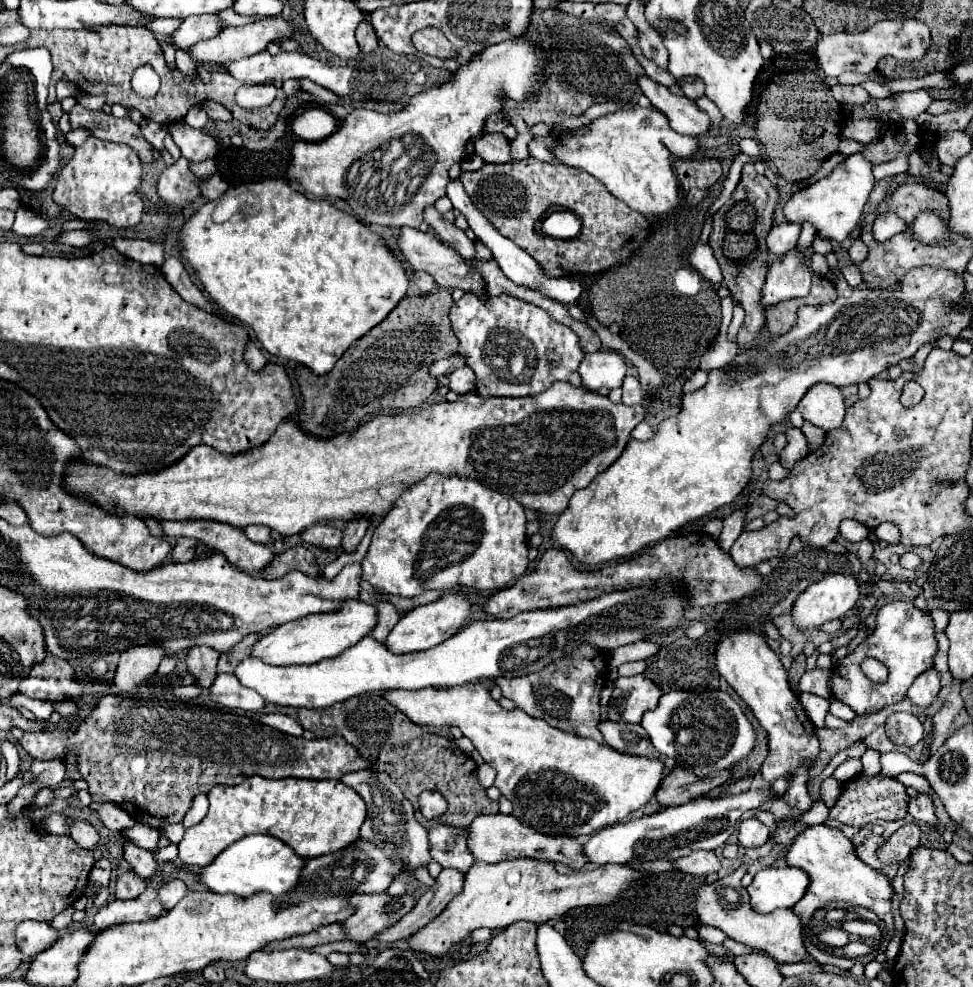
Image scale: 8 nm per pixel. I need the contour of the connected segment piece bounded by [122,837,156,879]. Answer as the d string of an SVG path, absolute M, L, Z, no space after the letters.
M124 837L124 851L122 851L124 861L128 861L132 865L132 871L144 879L150 879L156 871L156 861L154 855L136 847L130 839Z

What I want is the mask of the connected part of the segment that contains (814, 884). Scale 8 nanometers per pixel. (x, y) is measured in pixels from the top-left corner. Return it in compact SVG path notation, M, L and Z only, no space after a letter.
M812 825L806 831L802 831L794 845L788 849L786 853L786 861L792 867L804 869L810 875L810 887L806 891L806 895L792 907L792 911L802 919L804 925L804 943L810 951L824 949L824 963L822 965L832 965L828 963L828 955L832 955L830 947L826 947L824 943L818 941L818 933L816 933L816 923L812 921L816 911L822 911L828 903L836 903L836 901L844 901L844 903L852 903L858 907L866 907L870 911L874 911L886 925L888 935L892 937L894 933L894 915L892 915L892 897L894 897L894 889L888 881L888 877L876 869L872 869L870 865L866 865L864 861L858 859L854 845L850 843L850 839L846 839L838 829L826 827L826 825Z

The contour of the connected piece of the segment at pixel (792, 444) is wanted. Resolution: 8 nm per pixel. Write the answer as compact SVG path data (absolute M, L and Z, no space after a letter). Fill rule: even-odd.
M796 427L788 429L786 437L788 437L788 443L780 453L780 463L782 463L782 467L792 469L792 465L796 461L800 461L800 459L804 459L808 455L808 449L806 449L806 439L804 439L800 429L796 429Z

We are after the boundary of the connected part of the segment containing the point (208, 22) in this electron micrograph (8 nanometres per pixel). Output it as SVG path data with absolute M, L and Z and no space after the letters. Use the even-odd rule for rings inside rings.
M192 15L182 21L178 31L172 35L172 43L176 49L188 49L198 41L216 37L224 29L224 23L218 15Z

